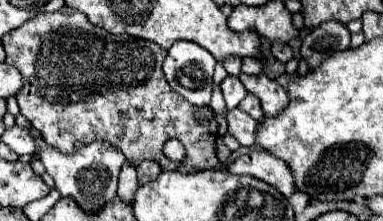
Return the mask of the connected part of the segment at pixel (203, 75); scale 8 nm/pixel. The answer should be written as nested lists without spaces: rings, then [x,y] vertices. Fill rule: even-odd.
[[[177,41],[163,63],[169,85],[193,105],[209,105],[215,57],[193,41]]]

